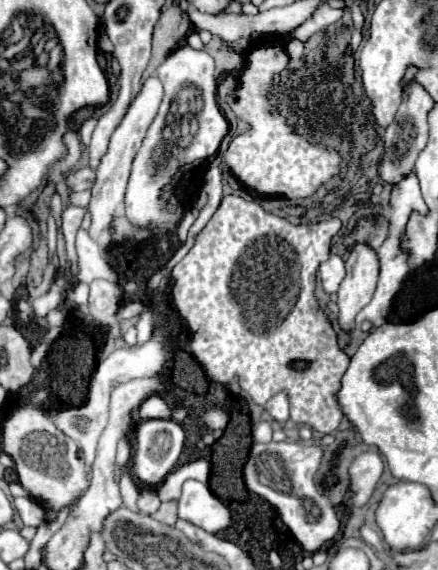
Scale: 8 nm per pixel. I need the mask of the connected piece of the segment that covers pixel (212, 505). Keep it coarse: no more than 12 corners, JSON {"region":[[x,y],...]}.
{"region":[[185,481],[179,517],[219,533],[229,507],[201,481]]}

